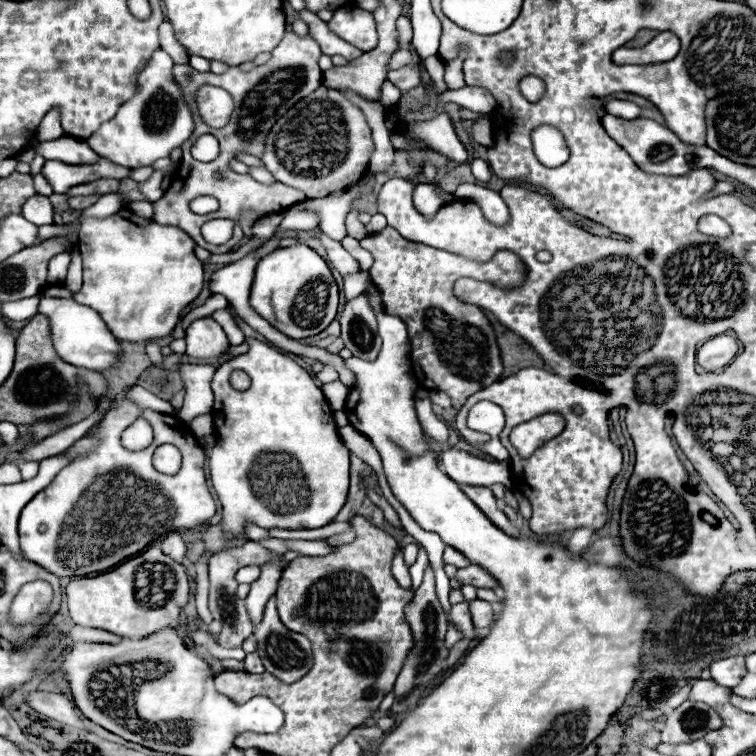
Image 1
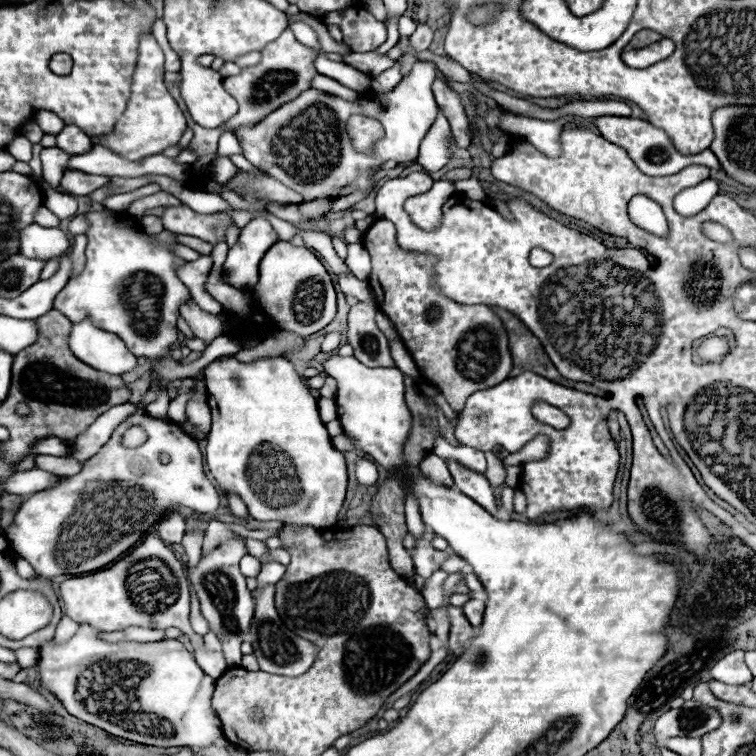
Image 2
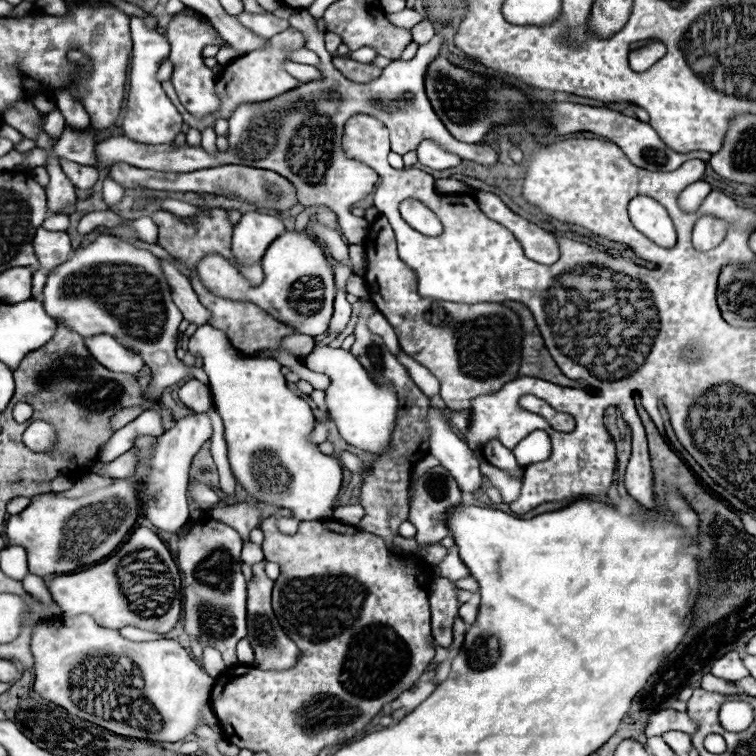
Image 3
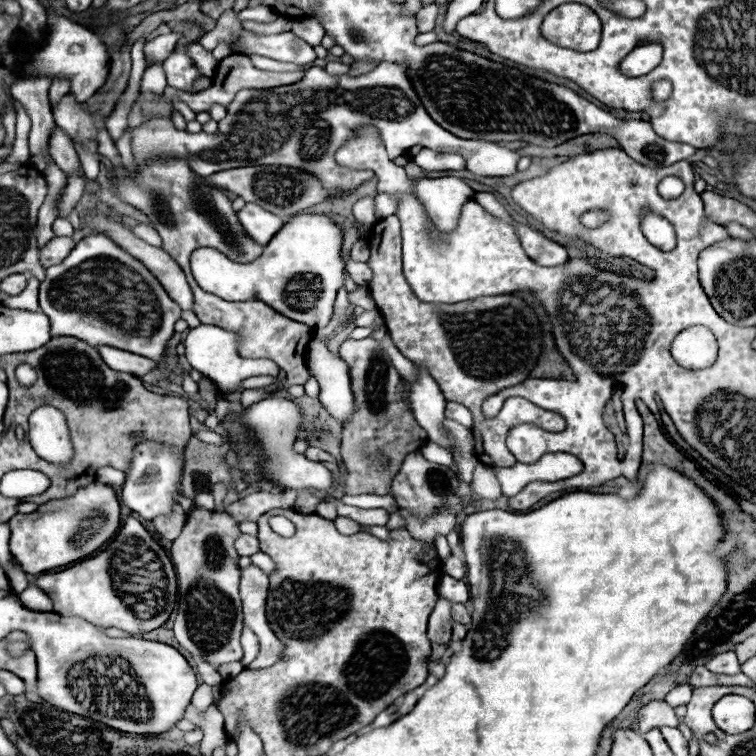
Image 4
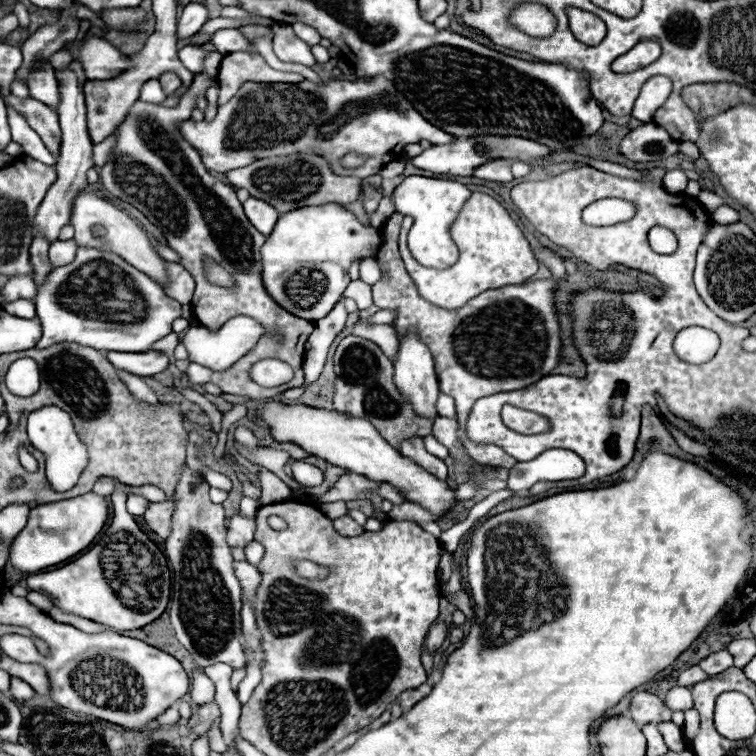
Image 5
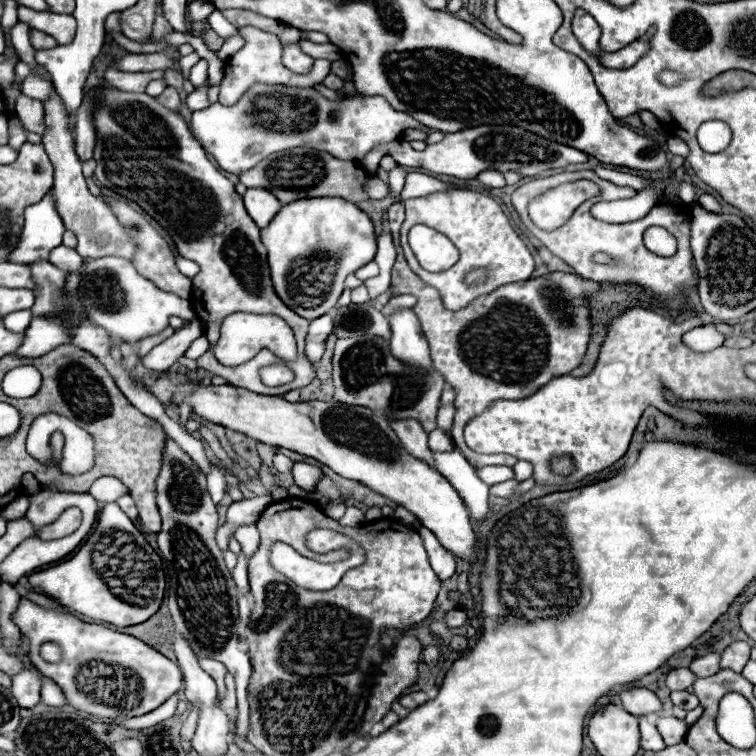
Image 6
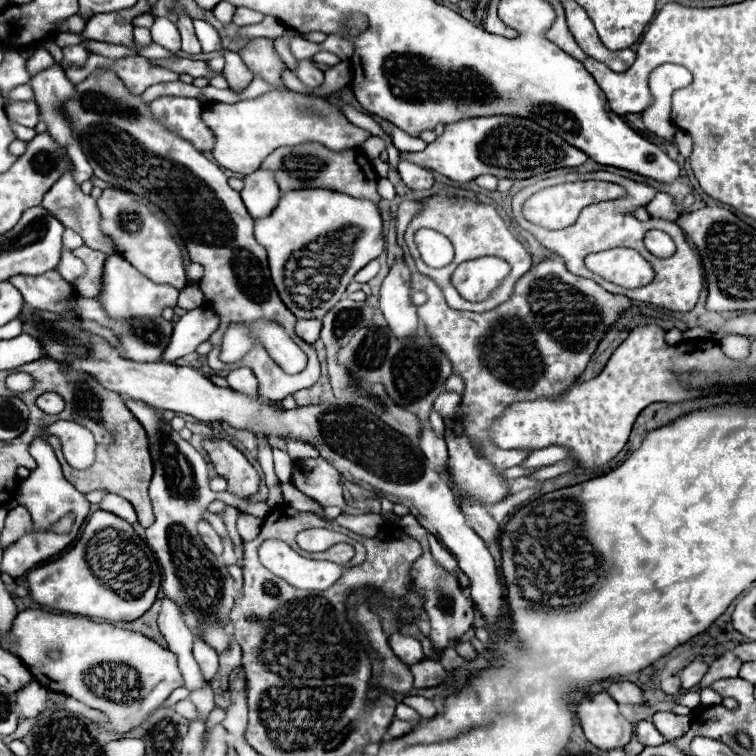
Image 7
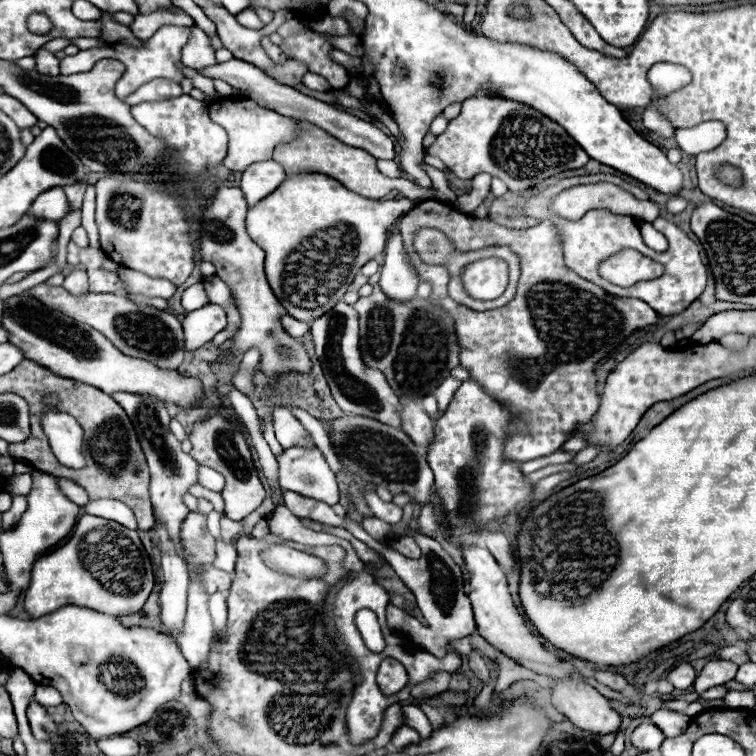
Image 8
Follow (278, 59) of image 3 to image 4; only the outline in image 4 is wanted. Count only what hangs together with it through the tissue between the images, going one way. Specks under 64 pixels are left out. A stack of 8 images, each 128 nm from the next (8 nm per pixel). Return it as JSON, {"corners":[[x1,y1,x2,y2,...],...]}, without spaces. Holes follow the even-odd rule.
{"corners":[[298,18,292,26,292,32,312,46,318,46,326,34,324,26,316,18],[230,54,230,56,226,56,226,58,218,64,218,70,216,70,216,74,214,74,214,82,212,82,212,86,210,86,208,90,202,90,202,92,198,92,198,94,186,94,186,92,180,92,180,90,176,90,176,88,166,86,164,98,170,98,170,100,178,98,178,100,182,100,184,104,188,104,188,106,198,114,198,112,208,112,208,110,212,108,212,104,228,106,228,104,234,100,236,92,240,92,240,90,244,90,244,88,250,88,250,90,266,90,266,88,276,88,276,86,288,86,288,84,298,82,298,80,302,78,302,74,304,74,304,71,282,72,282,74,278,74,278,72,266,72,266,70,256,68,248,56,244,56,244,54]]}

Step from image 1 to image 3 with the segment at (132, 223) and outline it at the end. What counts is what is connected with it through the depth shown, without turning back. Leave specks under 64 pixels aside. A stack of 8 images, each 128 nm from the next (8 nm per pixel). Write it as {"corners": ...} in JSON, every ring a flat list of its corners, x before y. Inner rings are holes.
{"corners":[[98,236,88,248,74,250,72,258,48,276,42,304,54,320,64,322,80,336,112,334,122,346,142,356,144,364,152,370,146,402,160,402,160,390,164,392,180,380,196,378,208,384,208,376,202,368,196,364,186,366,176,358,182,312,170,296,172,292,162,264,150,250,136,248,114,236],[130,406,130,408,124,408,124,410,118,410,112,420,110,420,110,426,112,426,112,432,118,432,120,428,124,428,126,424,130,424,134,418,138,418,142,412,144,412,144,406]]}

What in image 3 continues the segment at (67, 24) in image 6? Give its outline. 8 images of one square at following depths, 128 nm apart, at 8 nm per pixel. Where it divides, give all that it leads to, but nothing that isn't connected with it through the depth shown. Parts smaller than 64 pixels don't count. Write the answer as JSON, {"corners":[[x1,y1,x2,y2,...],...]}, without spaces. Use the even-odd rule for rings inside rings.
{"corners":[[58,108,46,116,44,130,46,130,46,134,48,134,50,138,54,138,54,140,58,140,58,138,62,136,62,130,64,130,64,118,62,118,62,114,60,114]]}

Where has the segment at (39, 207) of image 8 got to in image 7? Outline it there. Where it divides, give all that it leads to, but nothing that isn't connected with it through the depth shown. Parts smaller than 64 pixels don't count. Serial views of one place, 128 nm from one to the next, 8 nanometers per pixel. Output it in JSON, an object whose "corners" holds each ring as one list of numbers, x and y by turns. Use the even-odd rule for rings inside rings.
{"corners":[[66,168,62,172,62,178,58,182,54,182,54,186,44,194,44,200,42,200,40,206,46,208,46,210,50,210,50,214,54,214,54,218,58,218,66,228,76,230,82,236,82,240,84,240,84,244,88,248,100,250,100,252,106,252,106,254,116,254,118,252,114,240,100,230,102,216,98,212,96,200,80,190,80,186,74,182,74,170,72,168]]}

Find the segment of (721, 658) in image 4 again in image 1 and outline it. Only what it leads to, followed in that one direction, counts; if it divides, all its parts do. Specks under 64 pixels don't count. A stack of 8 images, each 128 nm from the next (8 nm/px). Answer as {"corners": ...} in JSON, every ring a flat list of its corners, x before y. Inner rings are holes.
{"corners":[[730,656,730,658,724,658,724,660,716,660,710,666,710,672,712,672,712,680,716,684,732,688,742,680,742,676,748,670,744,666,744,656]]}

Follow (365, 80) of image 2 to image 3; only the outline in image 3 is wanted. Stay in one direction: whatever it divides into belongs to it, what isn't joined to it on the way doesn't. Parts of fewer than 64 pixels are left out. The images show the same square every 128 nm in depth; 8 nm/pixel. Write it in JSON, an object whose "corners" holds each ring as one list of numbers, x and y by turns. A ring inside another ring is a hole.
{"corners":[[306,48,296,50,294,54,290,54,290,58,292,58,294,62,300,62,300,64,310,64,310,66,318,66,318,64,320,64,320,58,318,58,314,52,306,50]]}

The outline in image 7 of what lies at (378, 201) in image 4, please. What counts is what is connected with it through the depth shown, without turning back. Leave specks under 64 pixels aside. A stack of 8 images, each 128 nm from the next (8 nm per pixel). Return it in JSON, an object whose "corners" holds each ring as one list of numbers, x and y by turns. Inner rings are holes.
{"corners":[[400,160,400,176,410,190,428,190,434,186,434,178,428,170,414,166,406,160],[418,230,414,234,414,242,420,250,422,260,430,266,430,268,442,268,448,266,450,260,454,258,454,248,452,242,434,230]]}

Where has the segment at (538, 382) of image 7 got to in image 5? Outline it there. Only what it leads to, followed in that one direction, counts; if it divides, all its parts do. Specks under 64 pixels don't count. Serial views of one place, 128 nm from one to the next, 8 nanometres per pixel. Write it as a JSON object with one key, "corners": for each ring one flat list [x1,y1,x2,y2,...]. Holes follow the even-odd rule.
{"corners":[[394,212,382,226,382,244,376,258,384,274,372,286,374,304,396,310,392,328,398,338,404,338,406,330,412,328,418,340,430,348,436,360,440,390,456,400,458,422,464,428,466,416,478,398,526,388,556,368,560,360,560,336,554,290,558,288,558,280,564,278,564,268,552,270,552,280,488,290,468,300,462,308,444,310,422,300,408,276,398,252,400,224,402,214]]}

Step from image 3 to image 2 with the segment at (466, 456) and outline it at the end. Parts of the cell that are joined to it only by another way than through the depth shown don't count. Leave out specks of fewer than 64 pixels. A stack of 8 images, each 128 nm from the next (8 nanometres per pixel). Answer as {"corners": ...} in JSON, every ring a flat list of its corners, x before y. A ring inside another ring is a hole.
{"corners":[[448,462,448,470,454,478,454,486,464,492,466,496,474,498,474,502,478,502,480,506,484,506,490,514,494,514,496,518,500,518,500,510,496,504,496,496,494,490,490,488,486,476,482,474,474,474,472,470,466,470,454,462]]}

